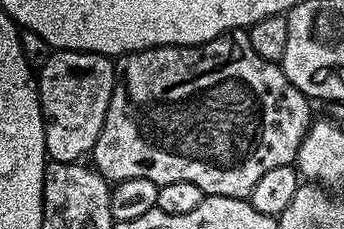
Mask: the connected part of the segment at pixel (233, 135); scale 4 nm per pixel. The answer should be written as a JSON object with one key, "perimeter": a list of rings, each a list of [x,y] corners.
{"perimeter":[[[154,45],[151,49],[138,49],[135,53],[127,54],[124,62],[119,62],[116,85],[112,88],[110,103],[106,107],[106,115],[102,123],[102,131],[94,143],[90,154],[94,169],[105,181],[115,183],[126,179],[150,179],[156,182],[157,186],[169,185],[175,181],[194,183],[205,195],[217,197],[240,197],[251,194],[254,183],[275,165],[286,165],[295,162],[296,151],[300,146],[300,140],[306,132],[305,122],[296,119],[295,111],[298,107],[298,99],[302,94],[295,85],[281,83],[275,85],[268,78],[269,62],[263,57],[247,55],[248,57],[231,57],[224,49],[216,49],[212,57],[200,58],[201,50],[195,45]]]}

